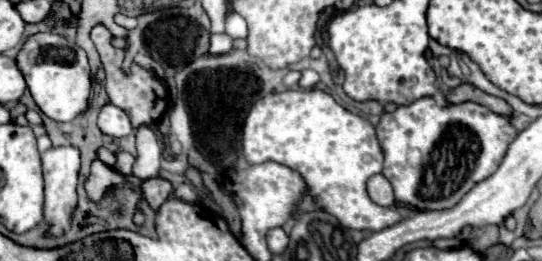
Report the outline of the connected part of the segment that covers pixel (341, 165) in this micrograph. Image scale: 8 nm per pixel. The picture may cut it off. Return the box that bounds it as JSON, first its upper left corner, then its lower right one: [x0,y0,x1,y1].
[242,91,402,231]

